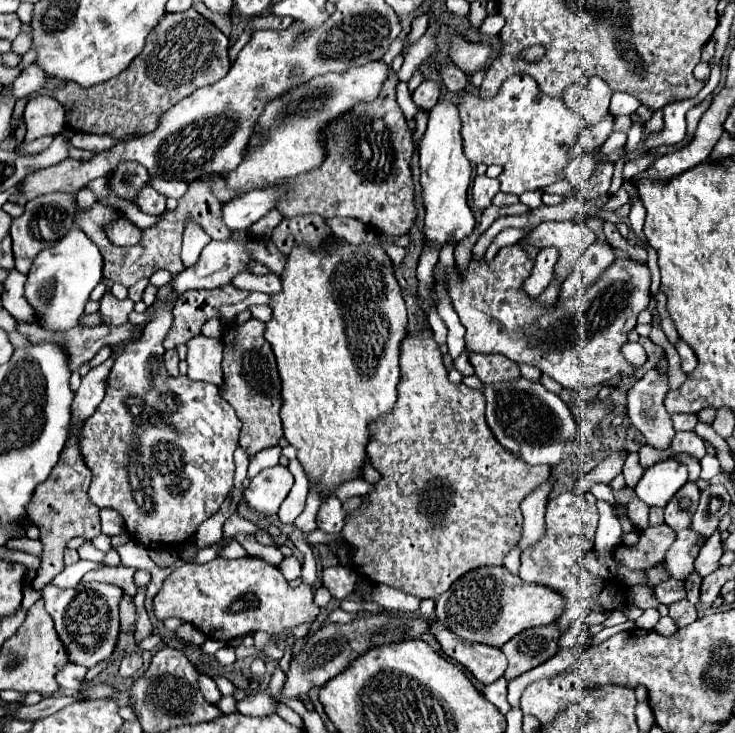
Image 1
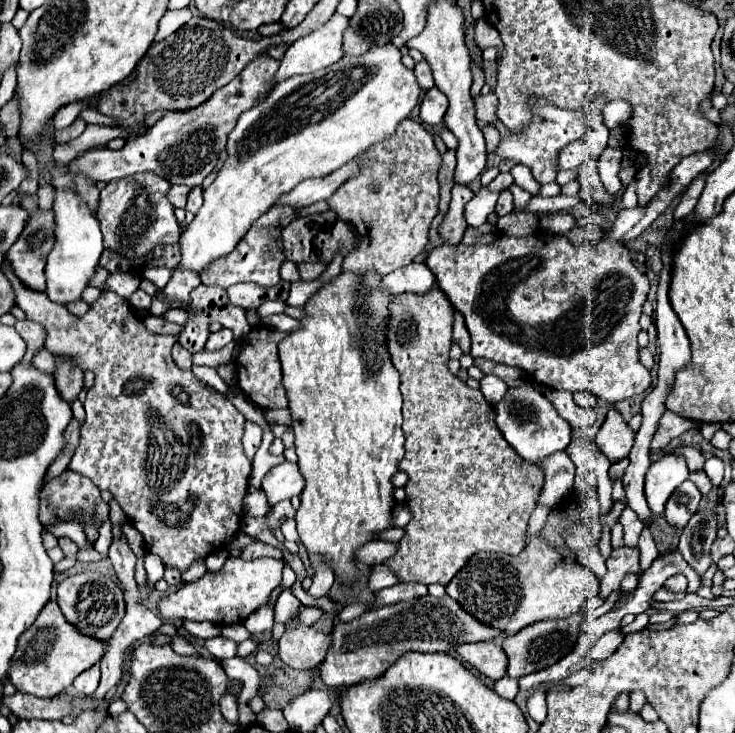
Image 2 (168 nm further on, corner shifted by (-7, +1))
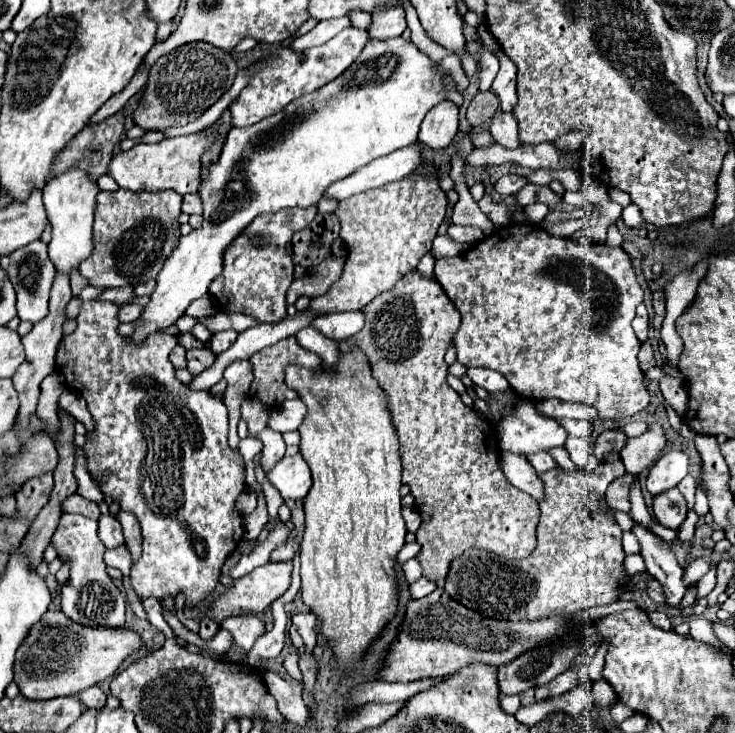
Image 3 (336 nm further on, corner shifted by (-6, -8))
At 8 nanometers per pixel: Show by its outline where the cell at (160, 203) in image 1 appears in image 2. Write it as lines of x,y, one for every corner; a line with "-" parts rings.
173,184
167,192
167,200
175,206
175,208
185,208
185,200
187,200
187,192
189,188
187,186
179,186
179,184

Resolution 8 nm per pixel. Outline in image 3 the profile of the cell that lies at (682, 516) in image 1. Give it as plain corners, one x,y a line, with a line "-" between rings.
676,487
654,495
652,509
654,509
656,521
664,527
670,527
670,529
678,529
680,523
686,519
686,513
688,513
686,501

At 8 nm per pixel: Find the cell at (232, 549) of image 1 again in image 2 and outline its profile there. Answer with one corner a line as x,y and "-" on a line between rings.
255,542
255,544
247,546
247,548
241,552
241,558
243,558
243,560
253,560
253,558
261,558
261,556
283,558
283,554
281,554
281,550
279,550
279,548
273,548
273,546
261,544
261,542

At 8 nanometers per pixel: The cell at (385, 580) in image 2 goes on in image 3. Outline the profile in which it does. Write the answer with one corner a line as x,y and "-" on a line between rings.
408,559
408,561
402,565
402,569
404,569
404,575
406,575
406,581
408,581
408,583
414,583
416,579
422,577
422,567
420,567
418,559

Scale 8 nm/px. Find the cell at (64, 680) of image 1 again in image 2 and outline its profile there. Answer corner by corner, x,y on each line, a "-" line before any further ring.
95,664
93,668
87,668
85,672
81,672
75,682
73,682
73,688
79,692
79,694
87,694
91,696
99,686
99,664

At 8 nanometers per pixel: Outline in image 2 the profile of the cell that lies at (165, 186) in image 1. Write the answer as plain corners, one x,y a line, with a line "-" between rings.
201,186
191,188
191,192
187,194
187,204
189,204
189,208
191,208
193,214
201,208
201,204
203,204
203,190
201,190

